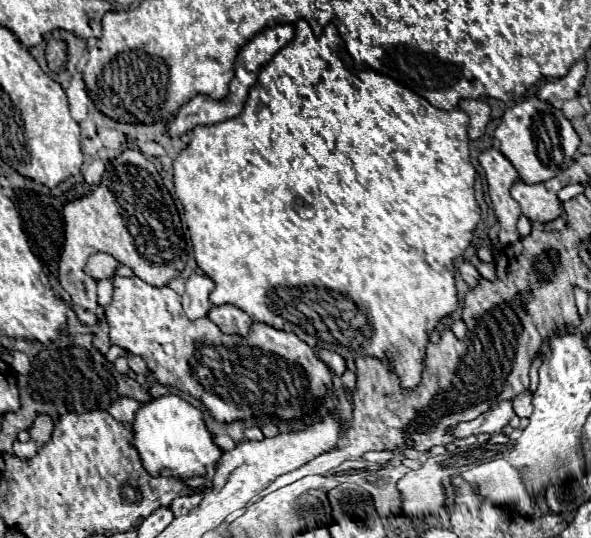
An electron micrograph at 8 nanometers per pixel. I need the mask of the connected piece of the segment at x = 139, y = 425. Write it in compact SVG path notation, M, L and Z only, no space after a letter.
M176 394L158 396L136 410L130 446L138 450L144 470L148 470L148 474L152 476L206 476L208 470L214 470L220 460L220 450L212 442L212 436L204 426L202 414Z

